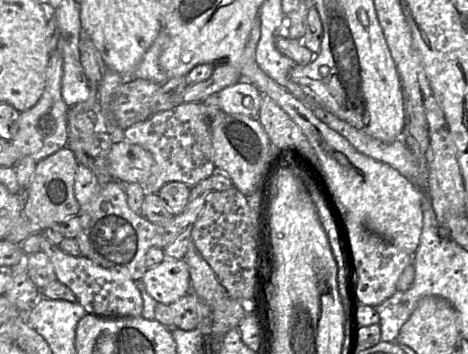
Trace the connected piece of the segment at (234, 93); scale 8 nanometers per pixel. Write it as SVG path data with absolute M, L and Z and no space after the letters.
M240 77L238 82L224 88L217 95L222 112L258 119L261 93L248 79Z

